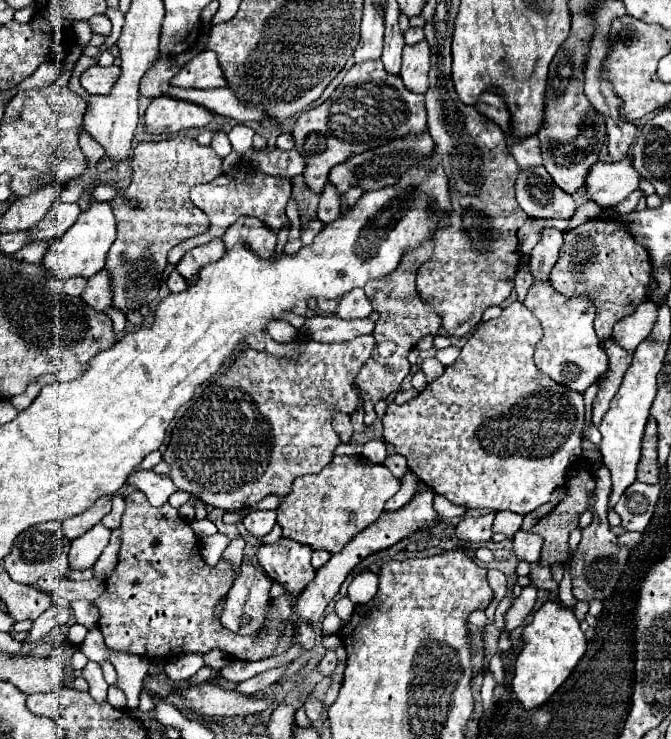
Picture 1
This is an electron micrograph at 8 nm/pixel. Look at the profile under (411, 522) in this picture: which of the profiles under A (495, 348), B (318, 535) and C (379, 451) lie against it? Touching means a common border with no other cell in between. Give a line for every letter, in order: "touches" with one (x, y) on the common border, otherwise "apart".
A: touches (431, 489)
B: touches (357, 533)
C: apart

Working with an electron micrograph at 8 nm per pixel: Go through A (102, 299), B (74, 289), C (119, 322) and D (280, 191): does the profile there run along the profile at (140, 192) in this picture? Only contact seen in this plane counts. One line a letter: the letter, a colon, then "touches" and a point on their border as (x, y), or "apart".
A: touches (110, 284)
B: apart
C: touches (119, 310)
D: touches (200, 210)

